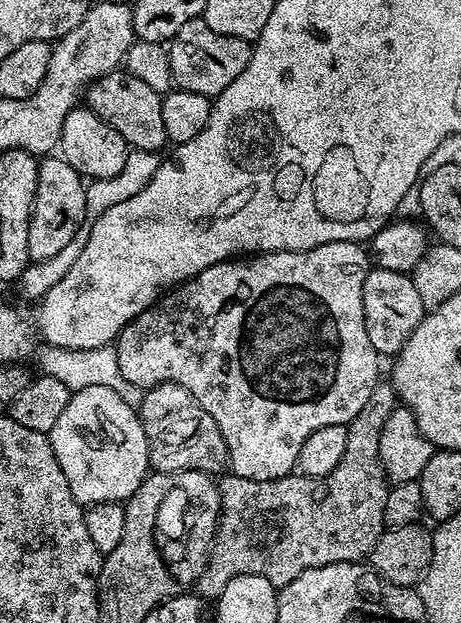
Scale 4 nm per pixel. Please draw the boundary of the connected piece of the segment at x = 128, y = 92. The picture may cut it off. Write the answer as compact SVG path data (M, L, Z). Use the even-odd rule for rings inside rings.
M114 71L97 78L89 84L83 94L84 104L99 119L103 119L119 135L123 135L125 144L156 153L167 145L167 131L163 127L162 94L155 92L143 79L135 79L128 71Z

